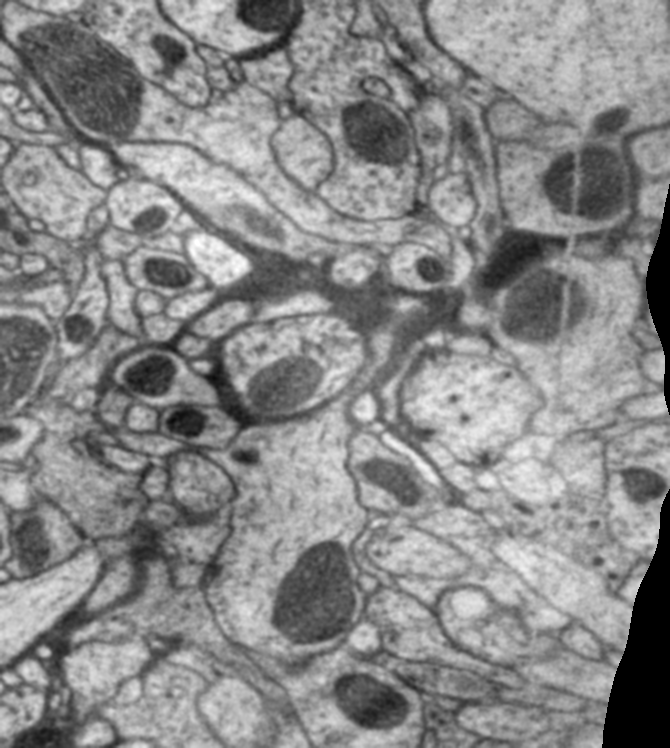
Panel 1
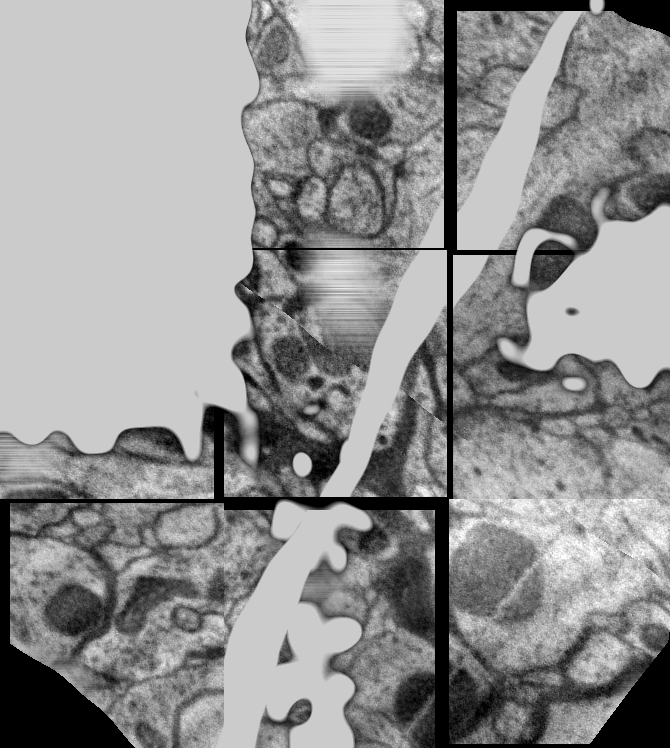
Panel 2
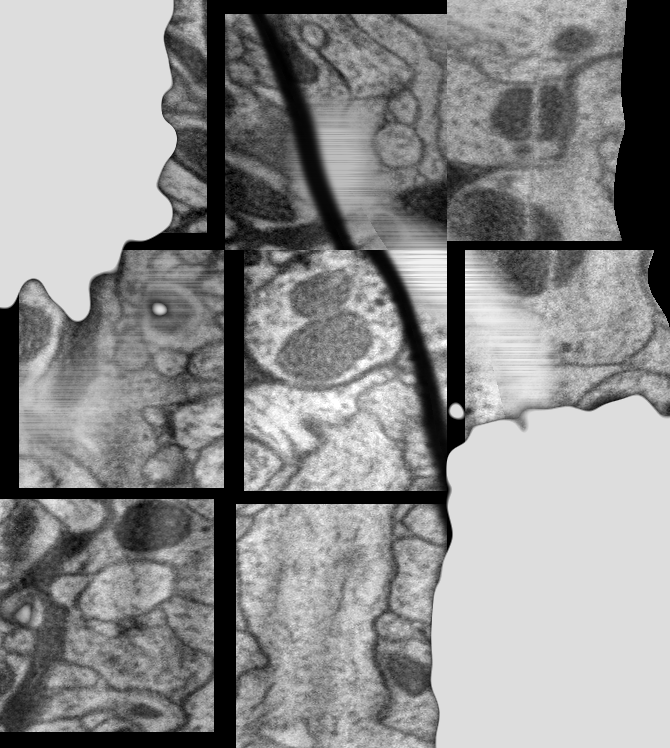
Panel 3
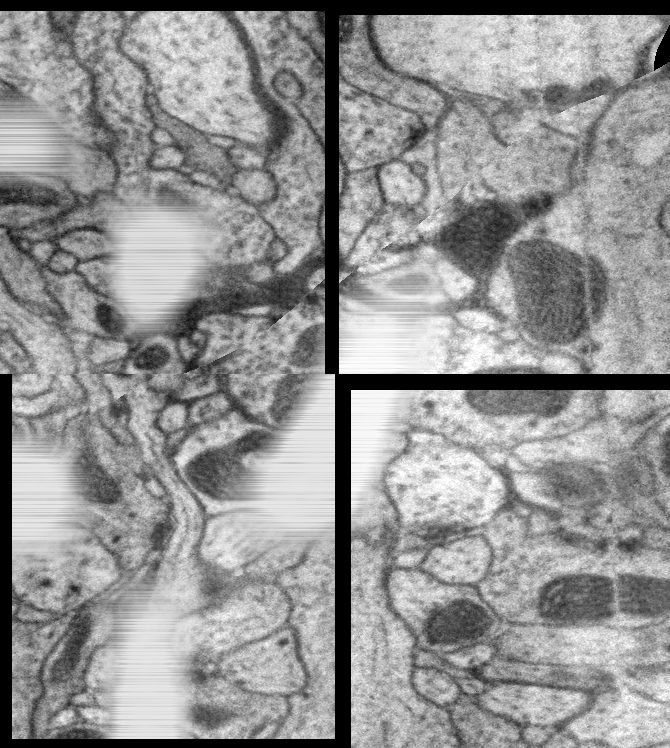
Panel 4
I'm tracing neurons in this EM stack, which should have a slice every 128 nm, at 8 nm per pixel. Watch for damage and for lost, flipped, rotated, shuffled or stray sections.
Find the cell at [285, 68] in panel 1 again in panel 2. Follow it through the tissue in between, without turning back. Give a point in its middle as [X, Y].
[117, 557]

